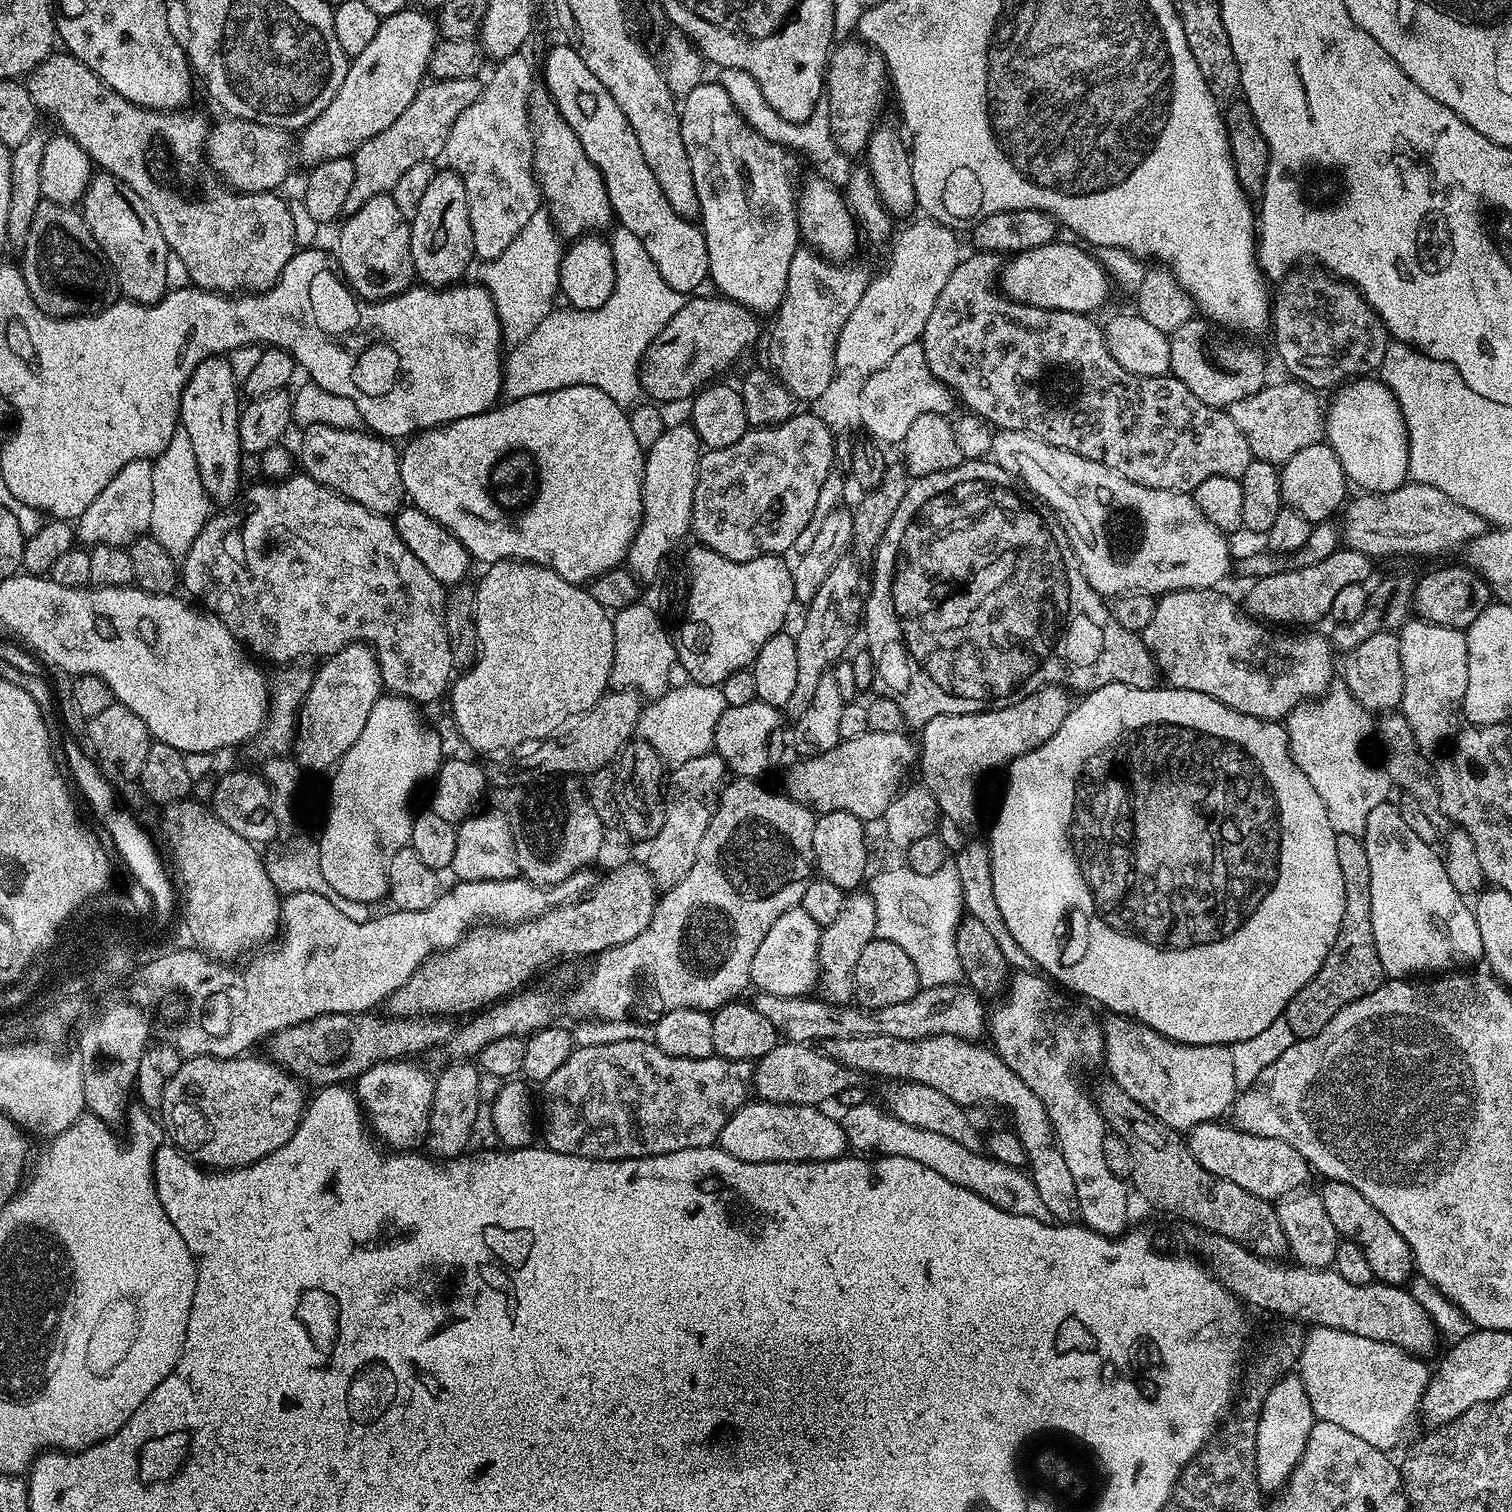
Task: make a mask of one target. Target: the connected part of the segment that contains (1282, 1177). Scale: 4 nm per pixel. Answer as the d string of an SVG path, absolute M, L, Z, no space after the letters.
M1208 1120L1205 1124L1195 1124L1187 1129L1186 1143L1202 1170L1210 1170L1210 1174L1218 1174L1218 1178L1226 1178L1226 1182L1234 1182L1234 1186L1242 1186L1242 1190L1269 1202L1303 1189L1310 1177L1306 1158L1294 1146L1278 1138L1243 1132L1228 1122Z

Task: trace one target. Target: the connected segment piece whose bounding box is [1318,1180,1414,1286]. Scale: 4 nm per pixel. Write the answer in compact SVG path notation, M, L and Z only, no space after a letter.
M1324 1180L1319 1185L1318 1191L1322 1198L1322 1206L1326 1206L1326 1214L1330 1222L1334 1222L1337 1233L1343 1239L1362 1246L1362 1254L1366 1254L1366 1262L1370 1262L1370 1270L1373 1277L1381 1284L1395 1284L1404 1286L1413 1279L1414 1265L1412 1262L1412 1251L1406 1246L1406 1238L1354 1190L1354 1186L1346 1186L1346 1182L1337 1180Z

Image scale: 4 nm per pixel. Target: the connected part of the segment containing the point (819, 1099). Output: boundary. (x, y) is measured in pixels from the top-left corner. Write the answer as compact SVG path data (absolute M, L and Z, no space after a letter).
M777 1042L770 1054L755 1061L752 1088L761 1101L769 1104L815 1104L827 1105L827 1100L851 1093L852 1087L862 1080L861 1073L842 1066L819 1047L811 1044Z

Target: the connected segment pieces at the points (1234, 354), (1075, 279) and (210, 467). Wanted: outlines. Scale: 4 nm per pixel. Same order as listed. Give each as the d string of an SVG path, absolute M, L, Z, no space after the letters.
M1193 318L1170 333L1171 375L1176 376L1198 402L1227 410L1234 402L1242 402L1242 398L1250 398L1250 394L1258 394L1258 390L1266 386L1264 356L1252 344L1227 344L1212 331L1213 325L1207 319Z
M1053 242L1034 250L1015 253L1003 265L998 277L999 291L1019 304L1049 308L1055 312L1096 314L1108 300L1110 277L1087 247Z
M224 356L206 358L190 374L180 399L179 427L190 434L194 455L198 457L198 470L209 501L213 505L228 506L241 495L240 488L240 413L242 392L230 370L230 362Z

